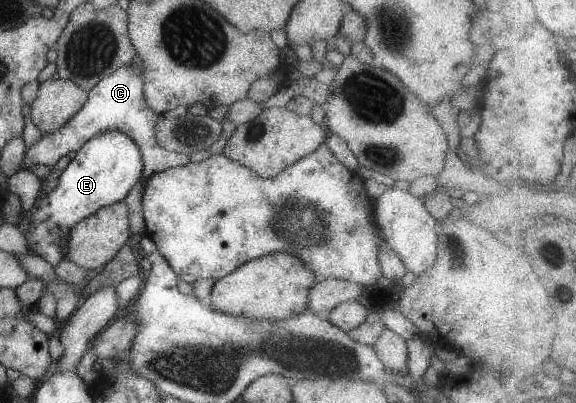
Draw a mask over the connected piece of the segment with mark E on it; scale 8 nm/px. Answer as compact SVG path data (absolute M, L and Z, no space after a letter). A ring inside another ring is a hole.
M107 130L99 135L94 135L75 152L75 157L69 160L67 167L59 170L57 181L50 191L41 192L25 216L19 214L20 221L16 227L24 235L33 253L54 268L63 259L60 247L66 243L71 227L90 213L97 211L101 206L123 200L129 193L129 189L139 181L144 165L145 161L141 157L137 144L122 131Z

